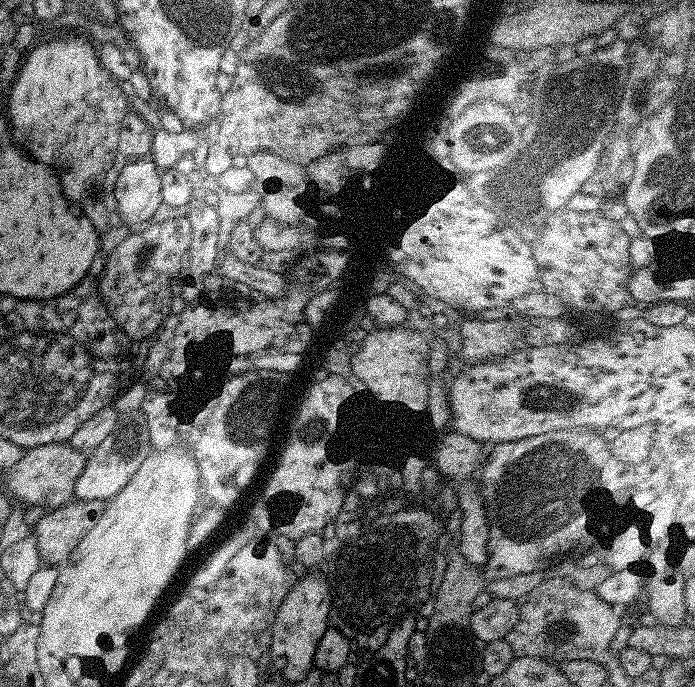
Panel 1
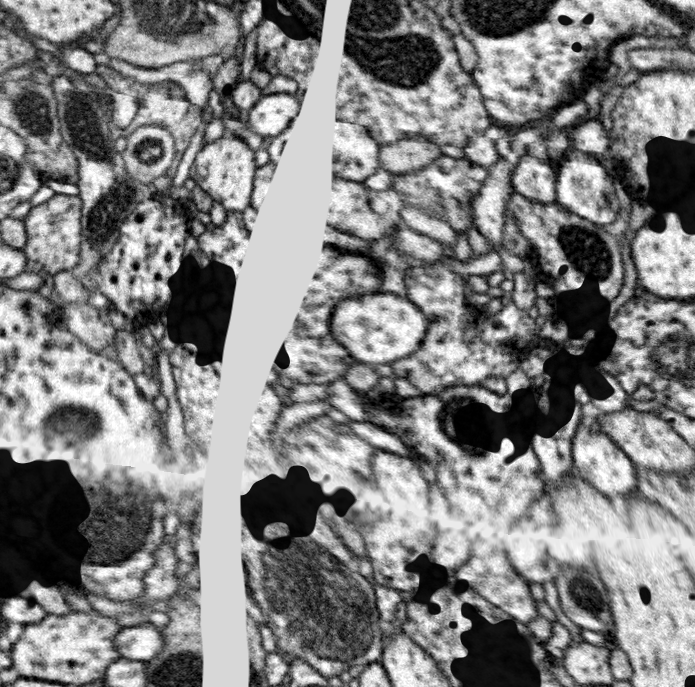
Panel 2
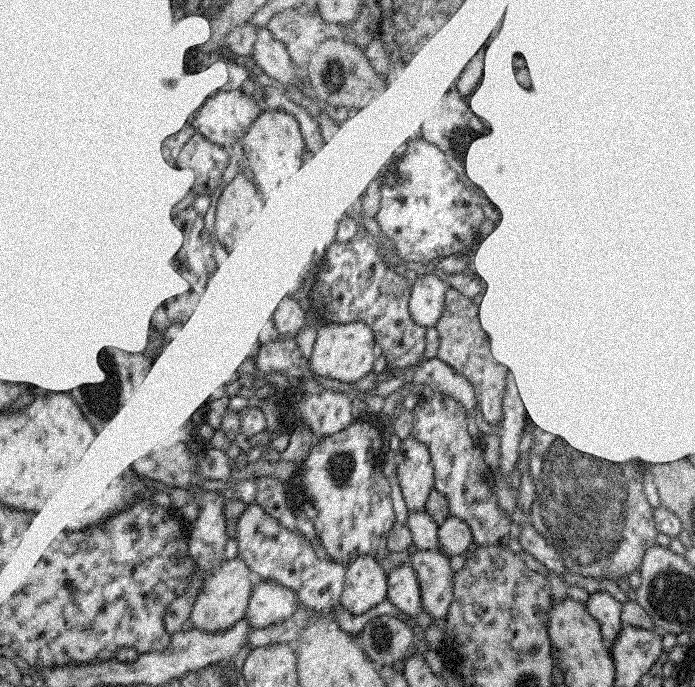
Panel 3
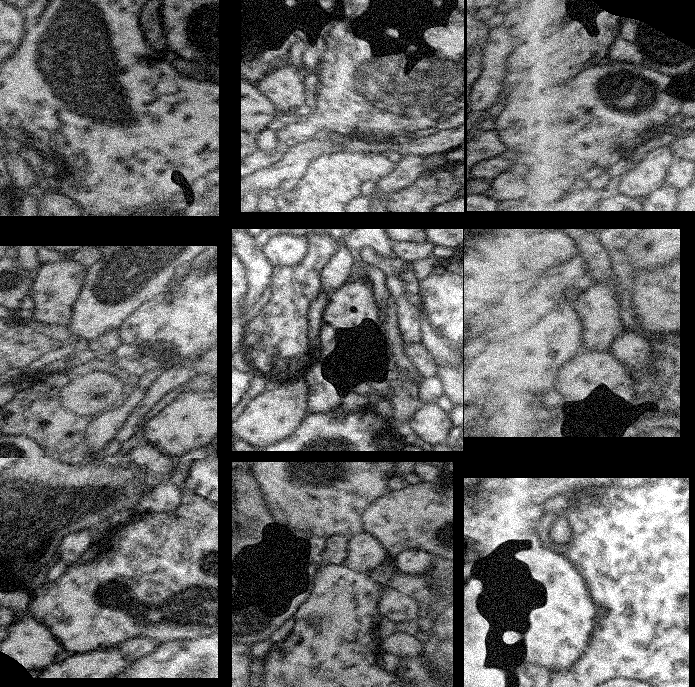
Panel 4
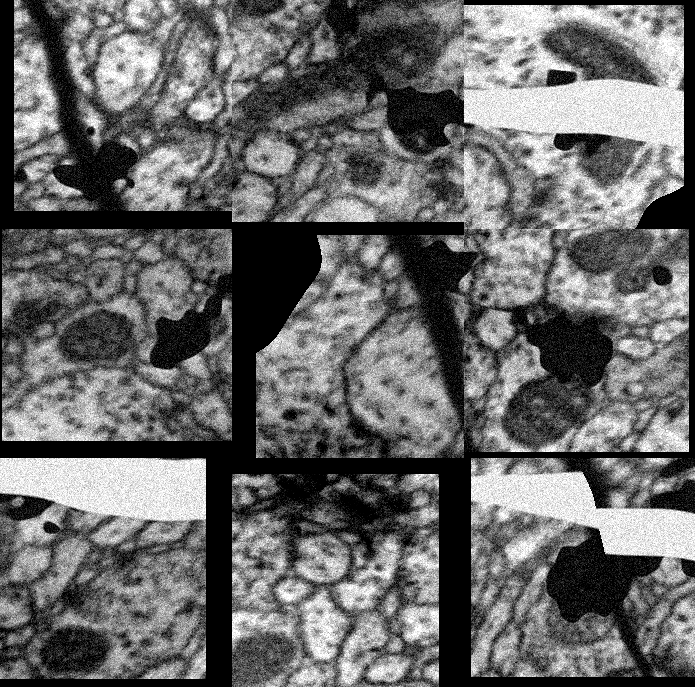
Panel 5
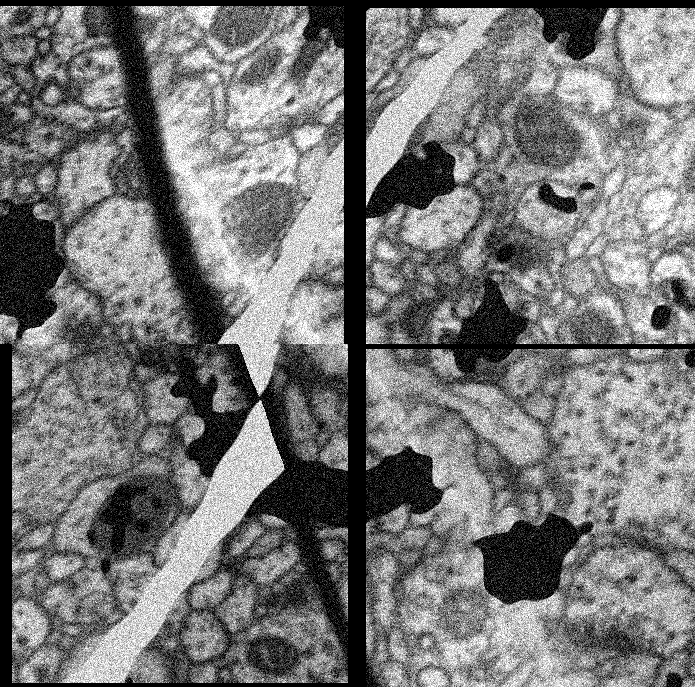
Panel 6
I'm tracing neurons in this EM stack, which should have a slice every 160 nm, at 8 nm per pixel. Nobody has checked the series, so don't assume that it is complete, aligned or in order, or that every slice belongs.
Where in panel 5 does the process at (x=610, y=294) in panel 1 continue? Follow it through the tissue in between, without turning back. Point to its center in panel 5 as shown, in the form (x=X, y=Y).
(x=163, y=286)

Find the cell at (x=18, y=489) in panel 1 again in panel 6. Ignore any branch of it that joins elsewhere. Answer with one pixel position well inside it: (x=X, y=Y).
(x=165, y=398)

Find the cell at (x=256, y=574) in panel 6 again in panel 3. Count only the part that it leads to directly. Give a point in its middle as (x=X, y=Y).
(x=403, y=592)

